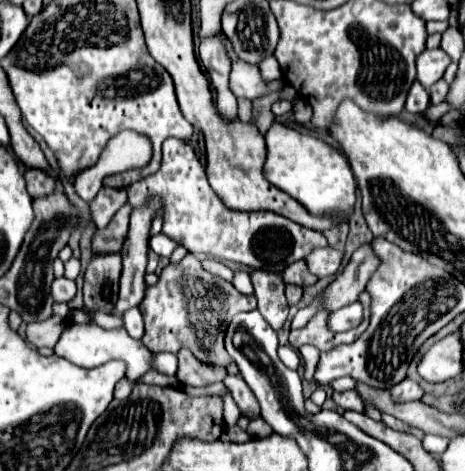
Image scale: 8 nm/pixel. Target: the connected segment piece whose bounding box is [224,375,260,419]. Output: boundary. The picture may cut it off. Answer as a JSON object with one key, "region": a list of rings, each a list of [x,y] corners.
{"region":[[[228,375],[224,385],[232,391],[232,397],[236,401],[236,405],[240,407],[242,415],[246,415],[248,419],[256,419],[260,417],[260,405],[252,393],[252,389],[248,389],[246,381],[242,377],[236,377],[236,375]]]}

